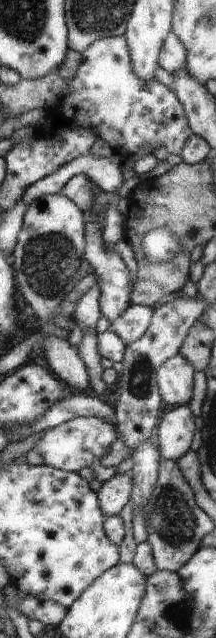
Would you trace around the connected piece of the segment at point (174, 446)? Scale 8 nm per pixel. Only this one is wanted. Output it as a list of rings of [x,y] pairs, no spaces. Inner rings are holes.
[[[188,404],[167,411],[158,423],[157,437],[160,455],[166,460],[182,458],[191,447],[191,439],[195,435],[193,413]]]

